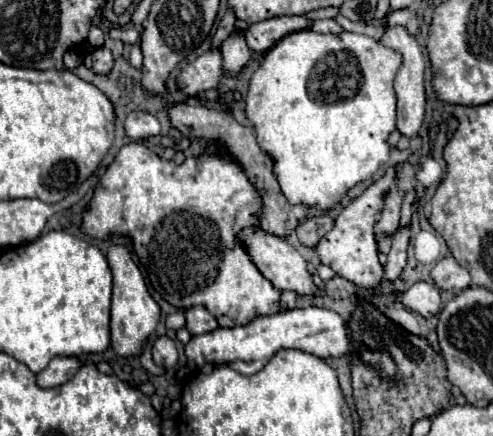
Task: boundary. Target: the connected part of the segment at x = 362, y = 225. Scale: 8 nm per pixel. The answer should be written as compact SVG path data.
M388 168L386 176L376 180L366 192L352 200L336 218L334 228L320 238L320 242L314 246L316 256L322 264L330 266L338 276L354 282L360 288L376 288L382 282L382 264L378 262L376 254L376 240L374 240L374 216L380 214L382 198L384 194L394 186L394 174L396 168Z

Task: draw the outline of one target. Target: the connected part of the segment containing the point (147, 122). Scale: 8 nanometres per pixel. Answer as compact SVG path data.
M136 110L126 116L124 130L126 130L126 136L130 136L132 140L146 140L146 138L160 134L160 124L158 124L156 116Z

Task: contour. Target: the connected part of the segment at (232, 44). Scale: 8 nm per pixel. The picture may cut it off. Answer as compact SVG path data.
M232 32L220 44L220 52L224 56L224 70L228 74L238 74L250 58L250 48L248 48L248 44L240 32Z

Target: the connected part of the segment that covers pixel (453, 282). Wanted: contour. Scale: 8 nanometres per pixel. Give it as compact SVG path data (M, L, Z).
M452 254L438 260L432 270L432 278L442 290L464 290L472 284L470 274L464 266L460 266Z

